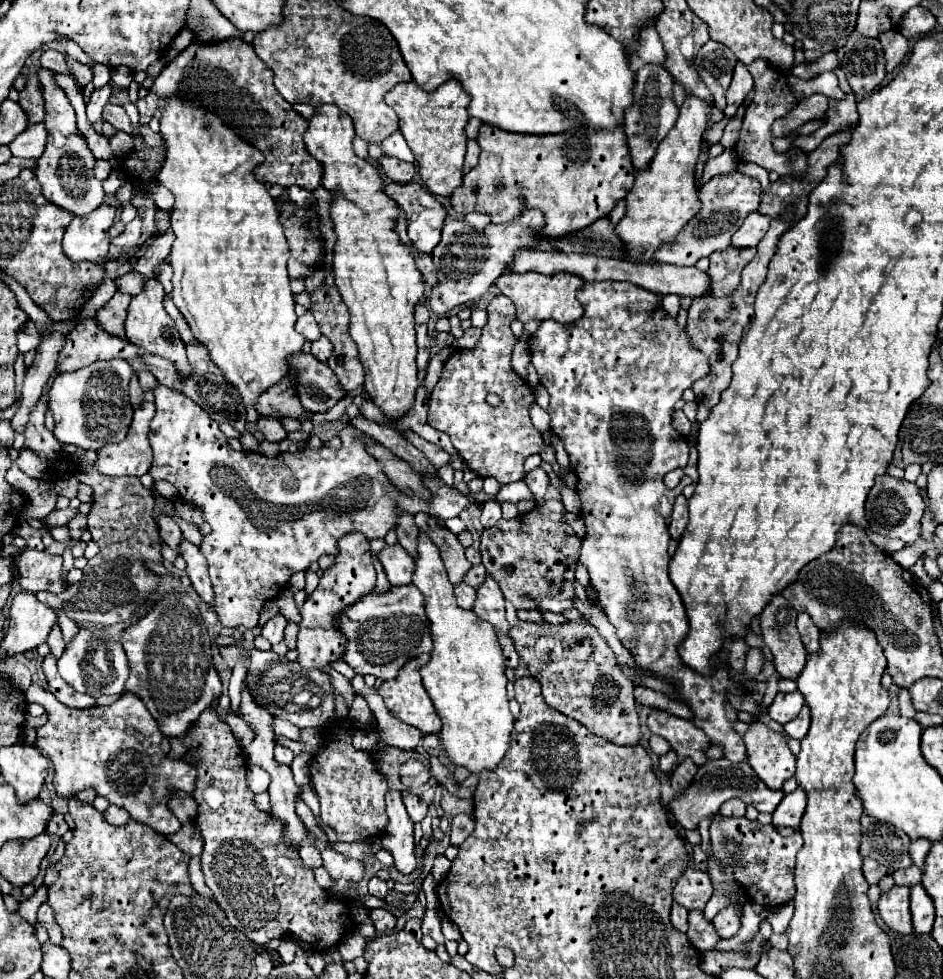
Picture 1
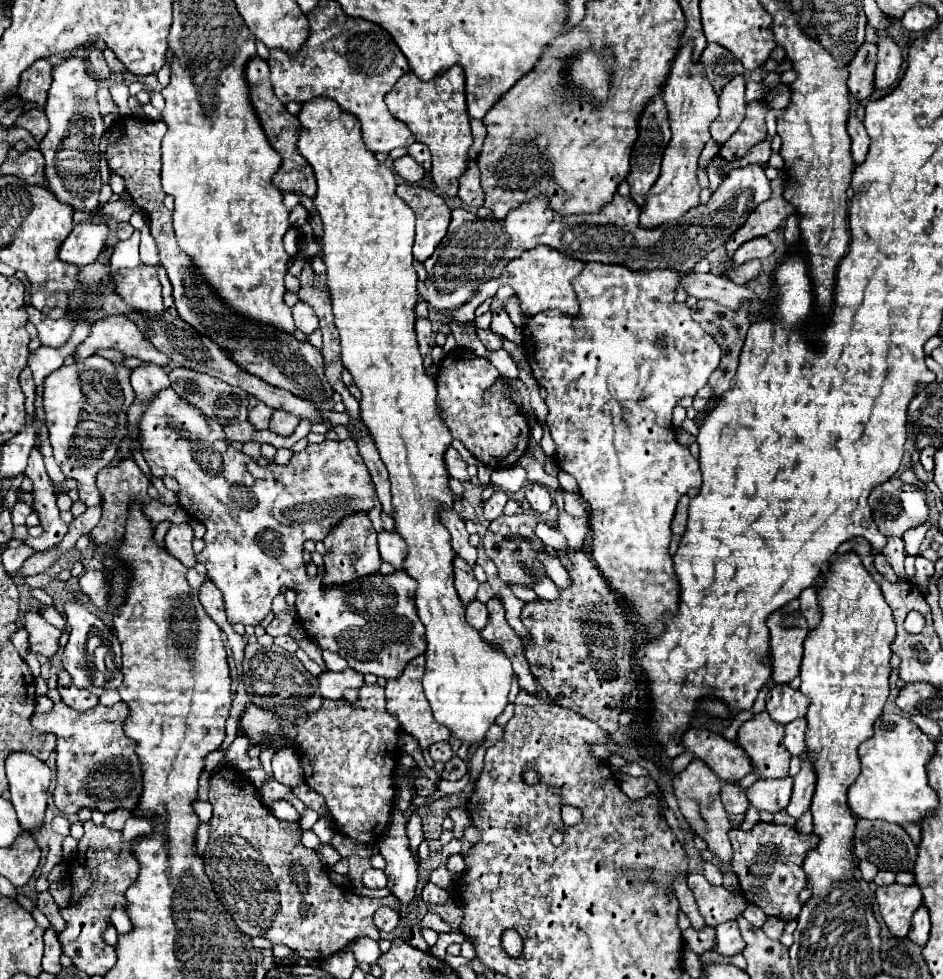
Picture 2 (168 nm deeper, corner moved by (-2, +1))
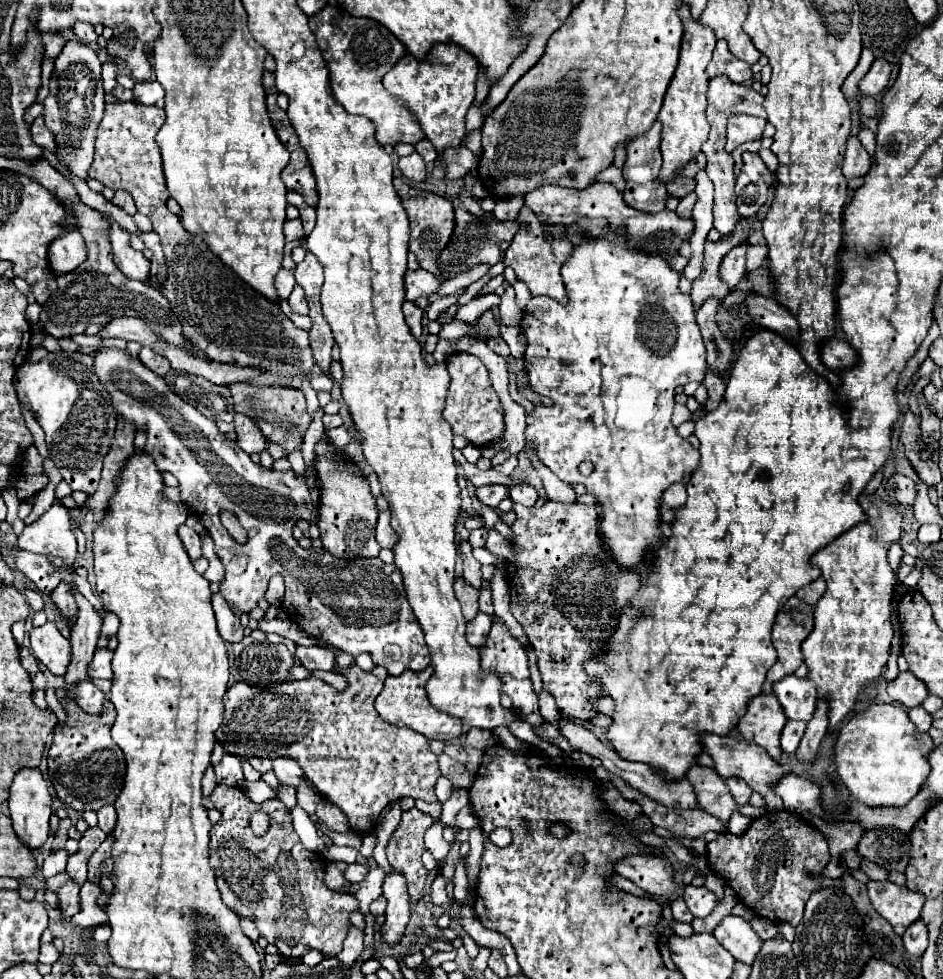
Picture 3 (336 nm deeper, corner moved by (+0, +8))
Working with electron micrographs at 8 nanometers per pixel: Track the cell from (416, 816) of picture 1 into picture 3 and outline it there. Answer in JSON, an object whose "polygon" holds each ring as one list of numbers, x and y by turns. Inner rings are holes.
{"polygon":[[411,808,407,812,403,812,403,818,401,818,401,824,399,828,393,832,389,844,387,844,387,860,389,864,403,872,405,878,407,878,407,892,411,894,411,902,413,902,413,908,415,908,415,902,421,898,423,894,423,884,425,884,425,876,427,876,427,868,423,866,421,862,421,852,425,850,425,844,423,844,423,834,425,830,433,824,431,816,429,814,423,814,421,810,417,808]]}

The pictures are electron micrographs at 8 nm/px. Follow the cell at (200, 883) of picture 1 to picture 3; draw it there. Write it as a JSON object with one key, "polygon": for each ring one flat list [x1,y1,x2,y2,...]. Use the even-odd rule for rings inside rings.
{"polygon":[[105,806,105,808,101,808,101,810,97,812,97,816,99,816,99,828,101,828,103,832,111,834,111,830,113,830,113,822,117,820,117,812,115,812,115,808,113,808,113,806]]}

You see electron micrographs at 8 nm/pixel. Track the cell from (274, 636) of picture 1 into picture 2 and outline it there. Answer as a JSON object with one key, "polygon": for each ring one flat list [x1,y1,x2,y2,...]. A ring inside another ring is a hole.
{"polygon":[[281,611,281,613,277,613,275,615,275,619,267,625,267,633,271,635,271,637,279,637,279,635,289,635,289,629,293,627,293,623,295,623,295,617,293,615,289,615,289,613,285,613,285,611]]}

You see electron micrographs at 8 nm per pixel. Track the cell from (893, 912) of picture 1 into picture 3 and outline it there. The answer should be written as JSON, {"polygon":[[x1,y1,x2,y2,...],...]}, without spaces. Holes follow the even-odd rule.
{"polygon":[[891,880,867,882,867,892,875,910,893,926,895,934,903,934,921,914,925,896,907,886,897,886]]}

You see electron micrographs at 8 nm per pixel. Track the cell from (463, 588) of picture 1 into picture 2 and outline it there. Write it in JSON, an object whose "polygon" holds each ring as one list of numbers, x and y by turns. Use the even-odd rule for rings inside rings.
{"polygon":[[479,601,469,603,469,605,467,605,467,623,469,623,473,629,481,631,481,629,487,625,487,607,485,607,483,603,479,603]]}

